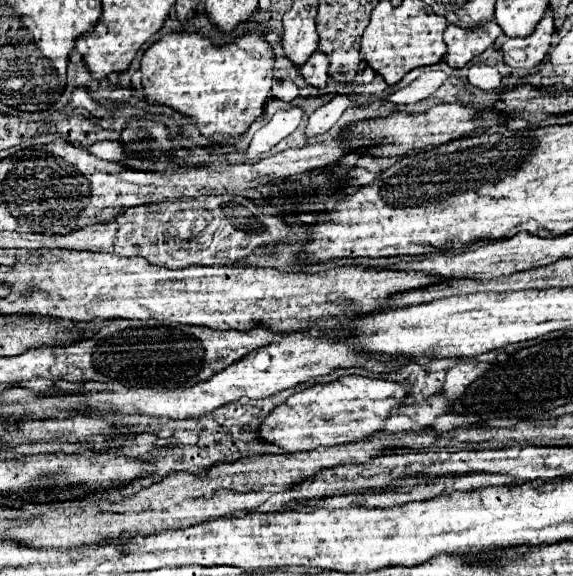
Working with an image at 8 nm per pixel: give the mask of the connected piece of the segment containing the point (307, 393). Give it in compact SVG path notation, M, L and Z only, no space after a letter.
M344 376L336 382L316 384L290 396L284 404L274 408L262 420L258 436L268 444L280 446L286 454L364 440L368 434L384 426L388 416L392 416L402 404L406 392L406 384L372 380L366 376Z

